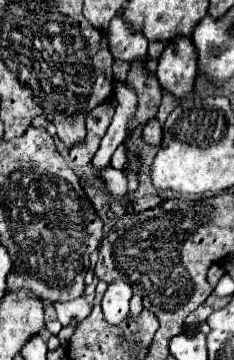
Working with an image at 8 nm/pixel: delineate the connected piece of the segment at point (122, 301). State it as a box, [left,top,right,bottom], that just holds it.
[103,280,131,324]

